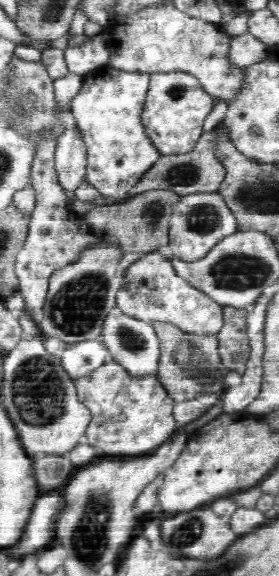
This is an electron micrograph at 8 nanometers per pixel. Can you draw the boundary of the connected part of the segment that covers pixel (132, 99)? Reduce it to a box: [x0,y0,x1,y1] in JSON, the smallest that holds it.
[70,63,160,197]

